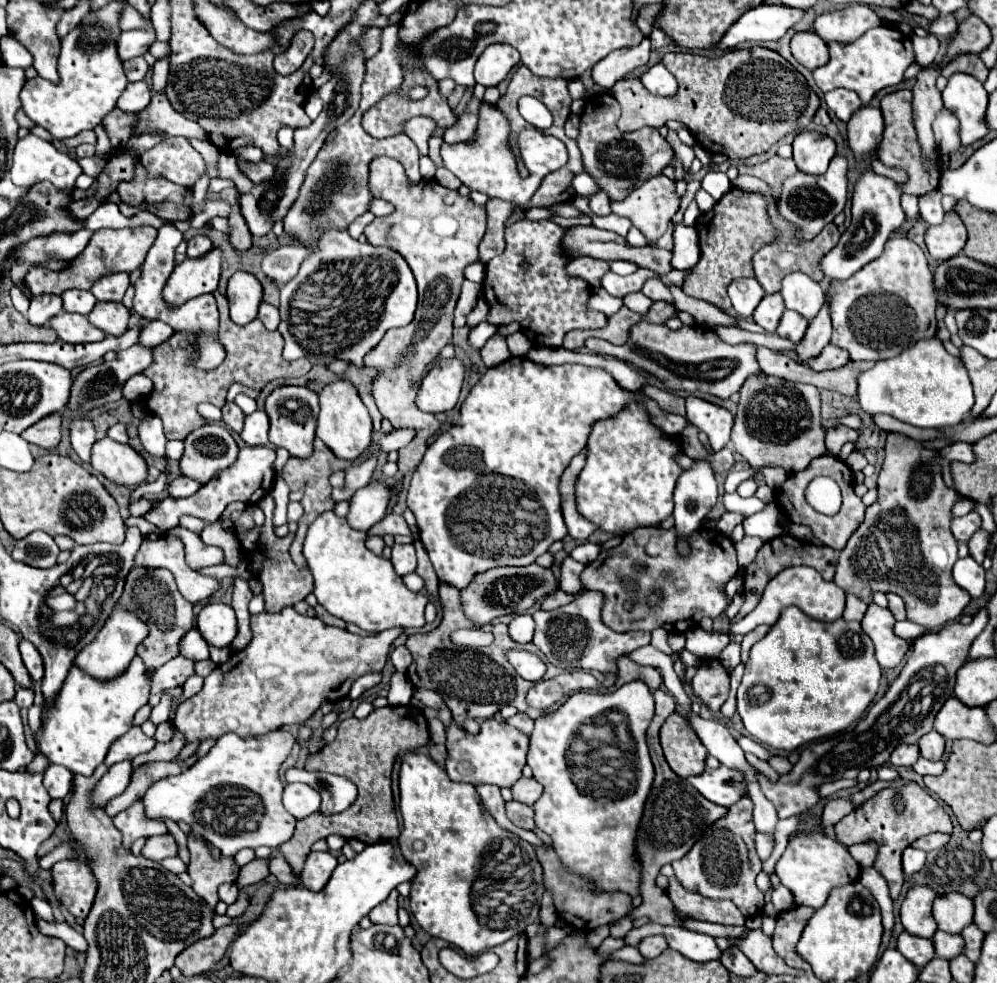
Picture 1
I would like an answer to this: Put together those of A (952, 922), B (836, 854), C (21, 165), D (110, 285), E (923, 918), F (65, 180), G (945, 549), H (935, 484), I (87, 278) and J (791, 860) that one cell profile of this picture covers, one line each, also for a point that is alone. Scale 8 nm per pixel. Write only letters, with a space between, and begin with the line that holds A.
A
B J
C F
D
E
G H
I

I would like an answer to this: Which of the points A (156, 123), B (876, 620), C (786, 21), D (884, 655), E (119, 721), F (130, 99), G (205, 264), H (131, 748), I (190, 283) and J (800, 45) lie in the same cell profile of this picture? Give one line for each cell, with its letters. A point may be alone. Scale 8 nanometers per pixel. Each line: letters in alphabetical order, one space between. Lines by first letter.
A
B D
C
E
F
G I
H
J

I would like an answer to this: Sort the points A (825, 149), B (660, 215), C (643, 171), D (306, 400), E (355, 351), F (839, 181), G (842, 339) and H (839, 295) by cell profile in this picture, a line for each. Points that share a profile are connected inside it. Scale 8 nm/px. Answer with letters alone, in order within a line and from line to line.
A
B
C
D
E
F
G H

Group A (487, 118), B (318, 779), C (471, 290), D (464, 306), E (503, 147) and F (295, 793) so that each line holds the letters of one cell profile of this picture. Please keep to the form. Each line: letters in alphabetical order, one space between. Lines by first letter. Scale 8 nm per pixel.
A E
B
C D
F

